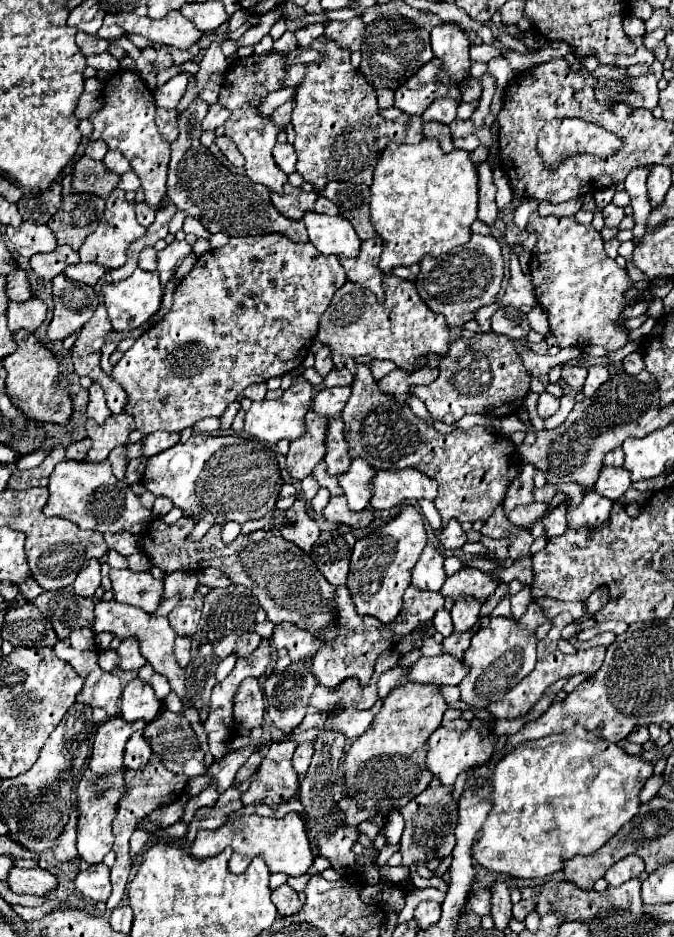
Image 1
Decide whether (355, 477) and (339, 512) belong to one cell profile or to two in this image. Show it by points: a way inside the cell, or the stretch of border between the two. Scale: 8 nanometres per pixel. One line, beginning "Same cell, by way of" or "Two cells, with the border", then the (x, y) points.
Two cells, with the border (344, 494), (347, 498), (348, 506), (349, 509), (351, 509), (351, 511), (359, 512), (370, 508)

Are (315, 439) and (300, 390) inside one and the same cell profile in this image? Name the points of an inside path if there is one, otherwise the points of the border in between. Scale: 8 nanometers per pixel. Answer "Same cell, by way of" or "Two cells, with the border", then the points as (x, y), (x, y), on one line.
Two cells, with the border (290, 442), (296, 441), (297, 439), (299, 439), (299, 437), (302, 437), (307, 432), (306, 423), (304, 422), (304, 420), (305, 415), (311, 409)

